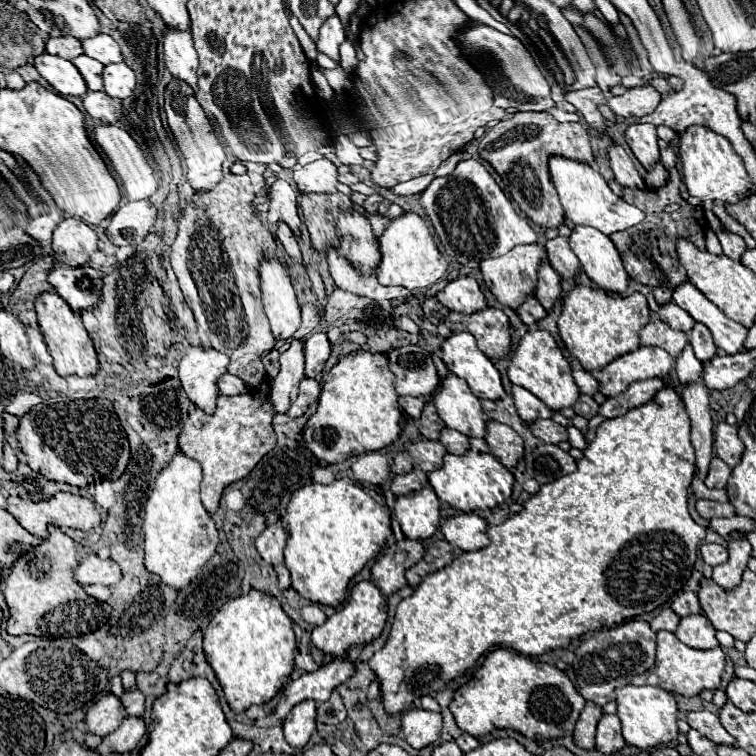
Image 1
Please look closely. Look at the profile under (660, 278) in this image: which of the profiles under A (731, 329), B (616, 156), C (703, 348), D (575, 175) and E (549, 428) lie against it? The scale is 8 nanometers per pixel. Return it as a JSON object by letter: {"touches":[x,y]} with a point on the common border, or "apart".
{"A":{"touches":[679,283]},"B":{"touches":[634,187]},"C":"apart","D":{"touches":[633,225]},"E":"apart"}

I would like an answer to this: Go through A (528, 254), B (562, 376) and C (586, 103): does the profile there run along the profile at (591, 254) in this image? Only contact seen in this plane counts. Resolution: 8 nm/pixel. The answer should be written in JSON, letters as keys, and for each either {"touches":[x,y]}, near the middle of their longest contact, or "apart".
{"A":"apart","B":"apart","C":"apart"}

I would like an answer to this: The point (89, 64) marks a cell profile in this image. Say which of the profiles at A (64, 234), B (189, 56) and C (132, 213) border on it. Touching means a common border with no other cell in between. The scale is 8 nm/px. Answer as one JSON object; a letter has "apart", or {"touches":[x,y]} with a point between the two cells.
{"A":"apart","B":"apart","C":"apart"}

